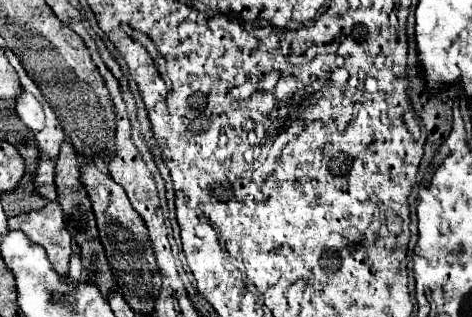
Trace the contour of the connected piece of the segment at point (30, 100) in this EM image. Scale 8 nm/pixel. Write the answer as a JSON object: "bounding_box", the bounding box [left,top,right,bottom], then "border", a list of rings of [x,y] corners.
{"bounding_box":[16,93,44,129],"border":[[[22,93],[20,99],[16,99],[16,113],[18,117],[24,121],[24,123],[38,123],[42,129],[44,125],[44,111],[42,111],[42,105],[30,95],[30,93]]]}

